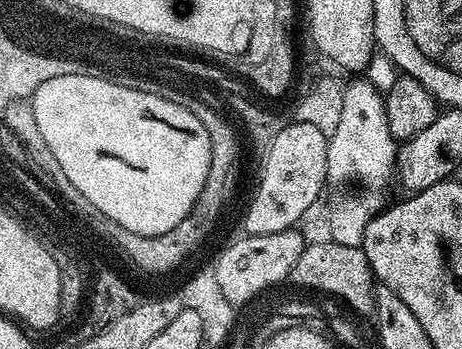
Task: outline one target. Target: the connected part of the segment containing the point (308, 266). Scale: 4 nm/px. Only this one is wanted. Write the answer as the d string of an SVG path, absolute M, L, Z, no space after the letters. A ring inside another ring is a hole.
M330 240L304 245L301 256L297 256L297 264L291 269L290 281L307 290L320 290L321 295L338 300L355 314L371 316L375 313L377 279L362 246L346 246Z

